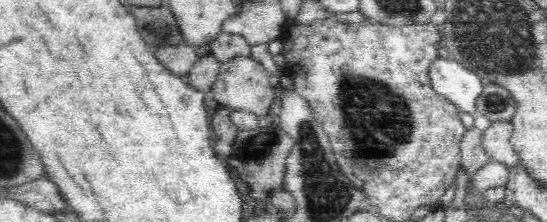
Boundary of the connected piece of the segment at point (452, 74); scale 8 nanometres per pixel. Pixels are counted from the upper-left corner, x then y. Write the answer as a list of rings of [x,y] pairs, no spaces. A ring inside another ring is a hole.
[[[440,58],[430,68],[433,88],[447,97],[461,112],[478,114],[478,98],[486,83],[476,72],[452,59]]]

